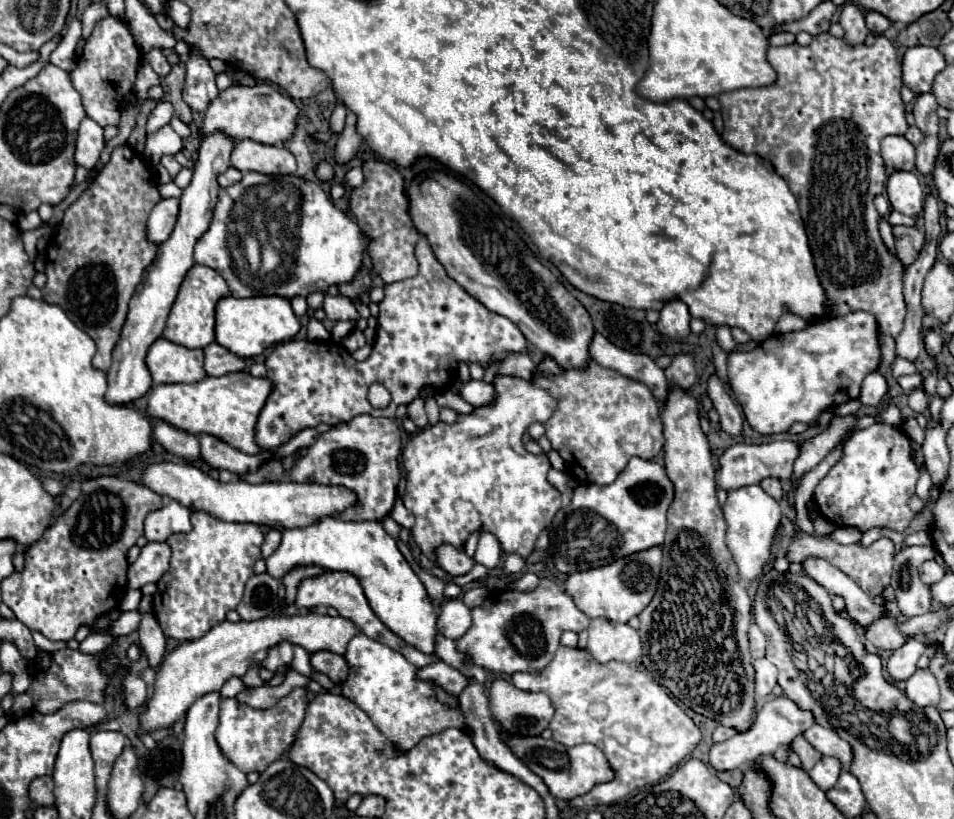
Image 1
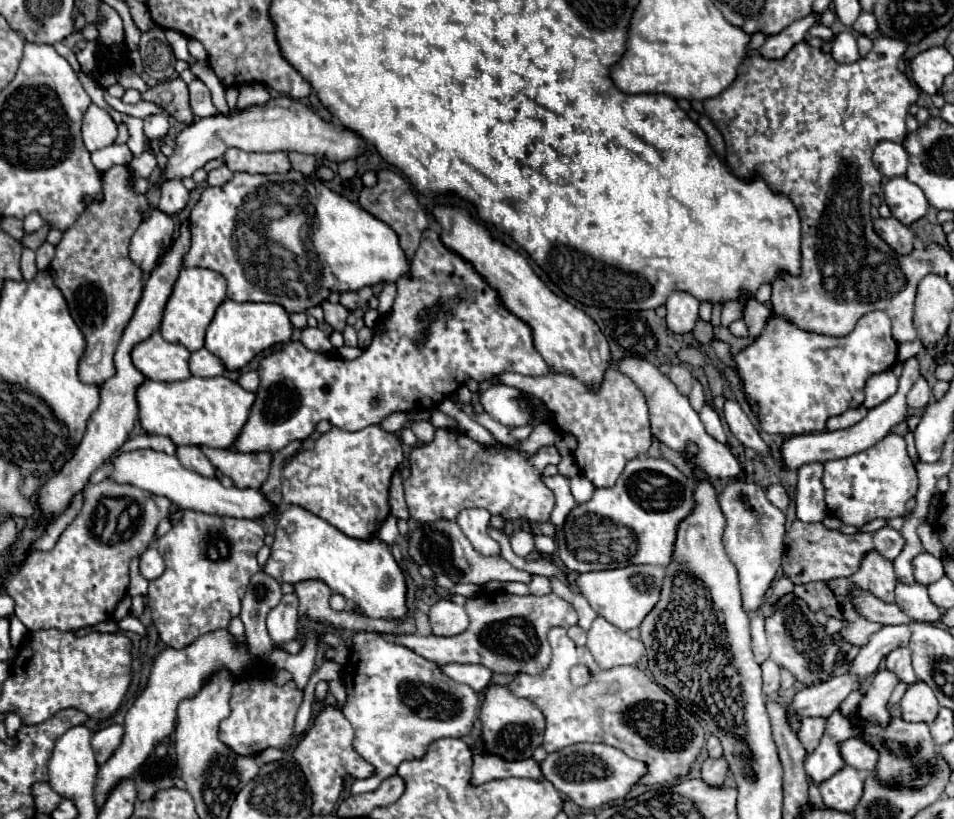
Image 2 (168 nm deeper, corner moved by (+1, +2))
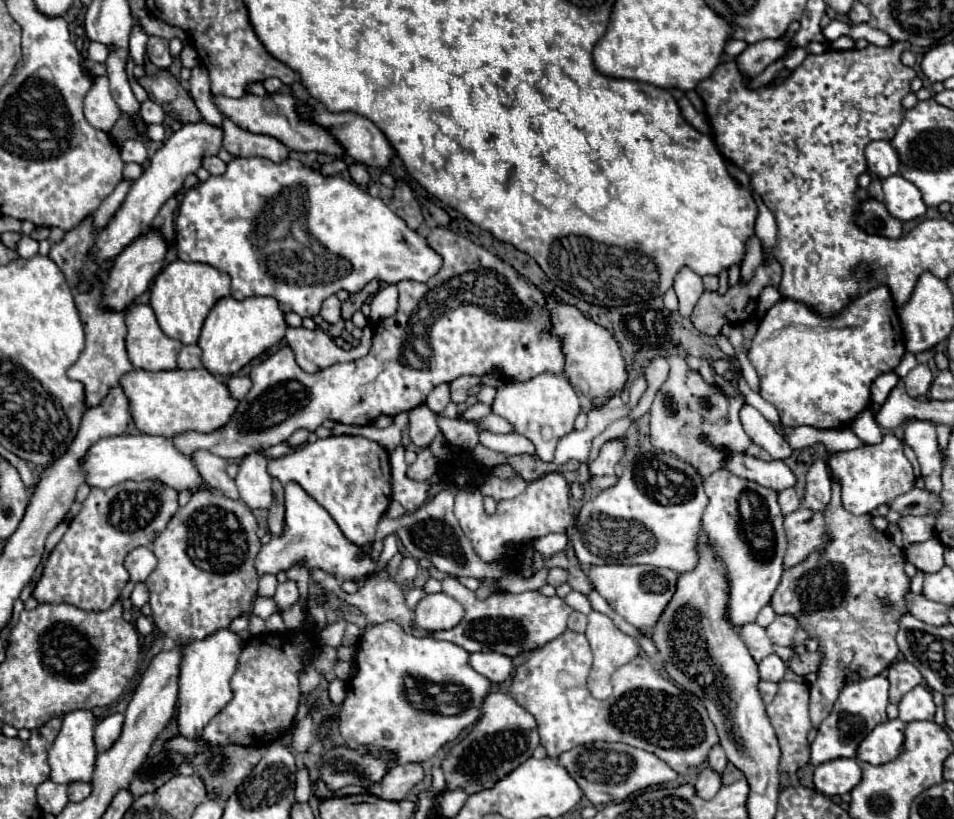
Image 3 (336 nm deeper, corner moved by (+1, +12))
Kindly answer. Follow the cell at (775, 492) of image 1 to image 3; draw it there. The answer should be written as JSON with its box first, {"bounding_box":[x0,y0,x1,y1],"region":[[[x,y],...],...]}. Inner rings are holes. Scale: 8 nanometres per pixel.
{"bounding_box":[778,488,800,514],"region":[[[786,488],[786,490],[778,492],[778,504],[784,514],[794,512],[800,506],[800,500],[798,500],[798,494],[794,492],[794,488]]]}

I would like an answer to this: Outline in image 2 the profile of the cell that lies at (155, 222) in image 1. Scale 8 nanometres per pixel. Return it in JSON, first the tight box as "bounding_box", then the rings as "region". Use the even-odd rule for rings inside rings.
{"bounding_box":[130,208,174,282],"region":[[[154,208],[144,220],[130,240],[130,260],[142,270],[142,280],[146,282],[158,260],[168,252],[174,234],[174,220],[170,216],[162,216],[158,208]]]}

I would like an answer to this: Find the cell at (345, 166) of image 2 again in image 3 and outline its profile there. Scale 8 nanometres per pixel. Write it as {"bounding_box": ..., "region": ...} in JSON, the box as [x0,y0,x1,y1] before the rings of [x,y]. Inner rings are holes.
{"bounding_box":[348,162,370,186],"region":[[[352,162],[352,164],[348,166],[348,172],[350,172],[352,180],[354,180],[358,186],[366,186],[366,184],[368,184],[368,180],[370,180],[370,176],[368,176],[368,170],[366,170],[366,166],[364,166],[364,164]]]}

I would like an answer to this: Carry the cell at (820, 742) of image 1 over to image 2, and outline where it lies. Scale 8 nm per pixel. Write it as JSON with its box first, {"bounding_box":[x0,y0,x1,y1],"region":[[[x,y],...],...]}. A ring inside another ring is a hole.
{"bounding_box":[840,738,878,772],"region":[[[862,738],[846,740],[846,742],[842,742],[840,752],[842,752],[844,762],[850,764],[852,768],[874,772],[876,762],[878,762],[878,750],[872,748],[866,740],[862,740]]]}

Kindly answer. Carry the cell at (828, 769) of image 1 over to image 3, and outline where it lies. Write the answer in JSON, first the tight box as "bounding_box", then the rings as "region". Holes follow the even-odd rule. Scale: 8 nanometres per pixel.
{"bounding_box":[810,674,890,766],"region":[[[878,674],[874,678],[860,680],[858,684],[846,686],[840,692],[840,696],[838,696],[832,712],[828,714],[828,718],[818,728],[816,740],[810,746],[810,764],[818,766],[818,764],[824,764],[824,762],[830,762],[830,760],[836,760],[836,758],[854,758],[856,746],[860,744],[860,740],[874,726],[888,720],[888,716],[886,716],[888,688],[890,688],[890,682],[882,674]]]}

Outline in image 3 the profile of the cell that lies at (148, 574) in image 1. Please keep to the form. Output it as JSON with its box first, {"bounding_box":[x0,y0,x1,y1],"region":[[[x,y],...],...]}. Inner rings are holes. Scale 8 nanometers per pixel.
{"bounding_box":[124,546,158,582],"region":[[[142,546],[142,548],[132,550],[126,556],[126,562],[124,564],[126,564],[126,570],[130,572],[130,580],[132,582],[144,582],[150,576],[150,572],[156,568],[158,558],[152,552],[152,548]]]}

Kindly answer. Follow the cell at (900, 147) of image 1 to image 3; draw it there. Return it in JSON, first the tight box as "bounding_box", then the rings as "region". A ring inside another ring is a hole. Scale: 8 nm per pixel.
{"bounding_box":[864,140,900,178],"region":[[[890,140],[870,142],[870,144],[866,146],[864,154],[866,154],[868,170],[870,170],[872,174],[878,174],[880,178],[888,178],[888,176],[896,174],[898,168],[900,168],[898,152],[896,152],[894,146],[890,144]]]}

